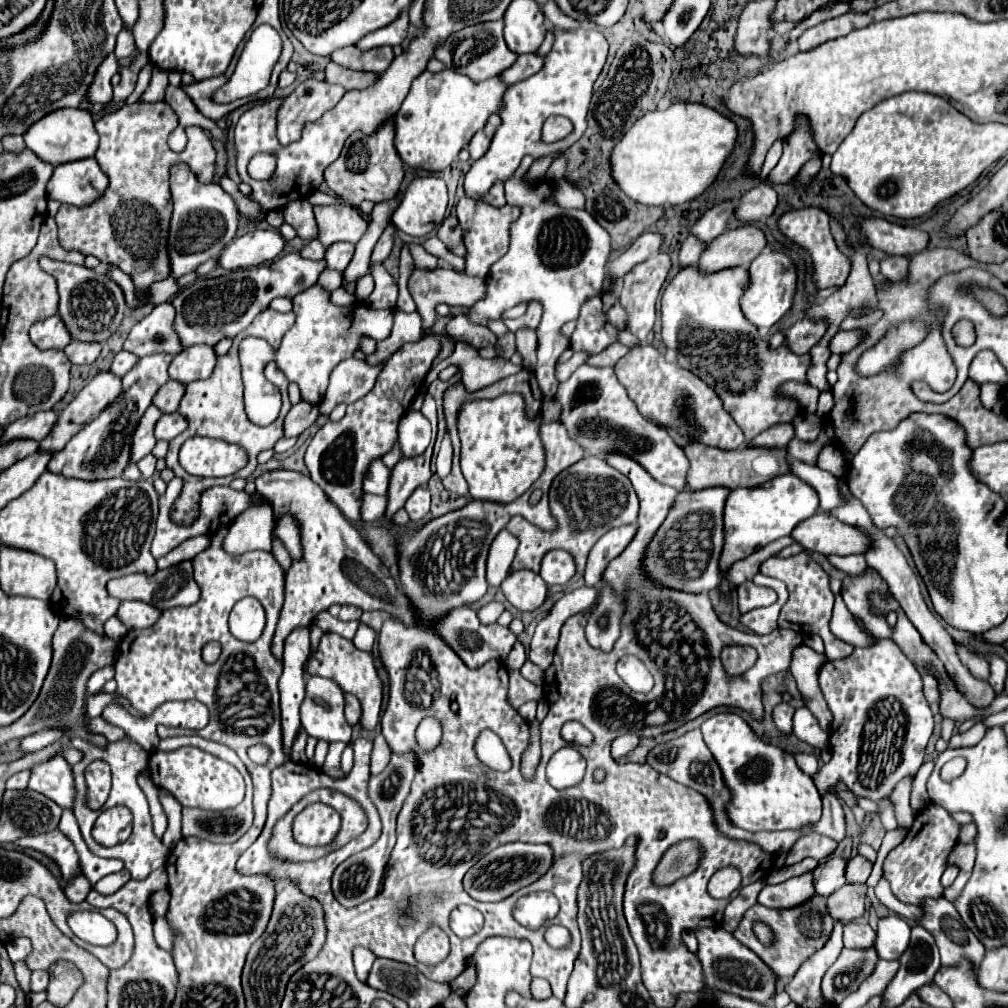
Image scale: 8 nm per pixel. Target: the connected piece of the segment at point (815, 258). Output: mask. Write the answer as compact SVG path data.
M801 208L801 210L789 211L783 214L777 226L779 232L783 236L787 236L791 242L795 242L797 246L801 246L803 250L807 250L811 254L811 262L813 262L813 284L817 290L825 290L831 286L843 286L849 272L851 272L851 262L847 256L843 256L831 236L829 230L829 214L821 208Z

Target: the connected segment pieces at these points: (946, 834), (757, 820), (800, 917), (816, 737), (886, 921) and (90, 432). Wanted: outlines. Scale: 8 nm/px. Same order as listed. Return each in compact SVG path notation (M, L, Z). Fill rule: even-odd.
M931 804L923 810L923 814L917 814L905 840L887 854L885 864L883 864L883 876L887 878L893 894L901 902L919 906L921 900L927 896L931 896L931 898L943 896L939 880L941 880L943 870L947 868L947 864L945 864L947 854L955 846L957 834L959 834L959 824L949 816L949 812L945 808Z
M731 712L715 714L701 726L701 732L731 794L725 806L731 824L749 832L803 830L821 818L821 794L813 778L799 770L793 754L761 742L741 716Z
M815 896L809 904L803 904L801 908L789 908L789 910L771 910L771 908L763 908L761 904L755 904L747 910L743 920L735 928L733 936L741 944L757 952L757 956L761 956L761 960L765 960L765 964L769 964L779 974L779 978L791 978L811 954L815 954L825 946L831 932L833 932L833 918L825 908L825 900L821 896ZM755 922L769 926L769 930L773 932L773 942L769 946L761 944L759 938L755 936L753 932Z
M799 708L795 710L795 718L793 718L793 734L811 744L813 748L827 748L827 730L823 730L819 726L819 720L811 714L809 708Z
M887 916L879 920L877 938L875 938L875 952L883 960L897 960L901 952L905 952L909 944L911 928L901 916Z
M155 354L155 356L145 356L139 358L139 362L131 368L137 370L135 376L129 376L129 382L125 378L125 392L109 404L95 420L85 424L85 428L69 440L69 444L51 456L47 470L49 472L61 472L67 476L81 478L81 480L99 480L99 478L115 478L121 476L125 466L129 464L129 440L133 438L133 428L137 426L139 418L145 414L145 410L151 404L151 394L155 394L167 380L167 368L171 364L169 354Z

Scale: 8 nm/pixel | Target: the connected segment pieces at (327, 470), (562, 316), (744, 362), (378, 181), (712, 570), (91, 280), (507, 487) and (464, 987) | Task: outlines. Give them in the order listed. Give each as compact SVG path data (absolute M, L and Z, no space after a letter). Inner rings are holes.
M429 334L419 342L403 344L397 354L393 354L377 382L375 388L363 396L361 400L347 406L347 414L339 422L327 422L311 440L305 452L305 466L309 468L311 480L321 486L321 490L331 498L333 504L345 514L345 518L359 520L359 498L363 494L363 474L375 458L381 458L385 452L391 450L393 442L397 440L397 424L401 416L409 410L415 394L421 388L427 372L431 370L433 360L441 350L437 334Z
M509 178L505 182L507 204L521 206L521 216L509 230L509 252L493 264L487 276L487 300L473 306L469 320L487 324L487 320L501 318L503 310L517 304L539 302L543 318L537 326L537 366L535 378L545 398L553 398L557 392L555 364L567 350L567 338L561 334L561 326L569 320L577 320L577 308L585 296L593 296L603 288L605 264L611 254L609 234L589 216L585 210L565 210L551 202L551 196L543 196L543 184L533 184L526 178Z
M683 268L677 272L677 276L671 280L671 284L663 292L661 302L661 314L663 314L663 344L667 348L677 350L677 362L681 368L691 370L695 376L705 380L709 386L715 388L715 392L721 396L725 410L733 416L733 420L743 430L747 442L753 440L759 432L781 424L791 422L799 412L799 404L795 400L779 398L777 388L785 380L805 380L805 374L809 370L809 356L793 356L785 346L779 346L777 350L771 350L769 344L759 336L757 328L753 328L745 316L741 316L739 308L739 296L741 288L745 288L745 276L747 268L727 268L715 274L701 276L697 268Z
M393 120L383 124L375 136L361 136L361 132L355 132L349 138L349 144L345 144L341 156L325 170L327 186L351 206L359 206L363 200L383 202L393 198L399 192L401 180L403 166L397 160L397 152L393 148Z
M707 488L699 492L679 492L667 518L647 544L643 556L643 572L649 580L663 588L687 592L687 594L707 594L717 588L719 556L723 544L723 520L721 512L725 506L727 488Z
M41 256L39 264L45 272L49 272L57 280L59 296L61 296L59 314L65 320L75 340L101 344L119 328L123 316L127 314L127 304L125 304L123 290L109 276L101 276L99 270L89 270L85 266L59 262L47 256Z
M501 394L493 400L473 400L463 404L459 412L459 438L461 438L461 470L469 484L469 494L477 500L513 502L543 472L545 450L539 440L541 422L557 422L557 402L545 400L535 420L525 416L525 404L519 394Z
M467 966L453 982L449 982L449 988L451 988L451 992L465 996L473 984L475 984L475 968Z

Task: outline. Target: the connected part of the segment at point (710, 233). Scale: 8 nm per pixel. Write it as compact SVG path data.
M723 202L723 204L717 204L713 208L709 208L699 220L697 224L691 228L691 234L695 238L699 238L701 242L709 244L711 240L715 240L719 234L725 232L727 228L727 220L733 216L733 204L729 202Z

